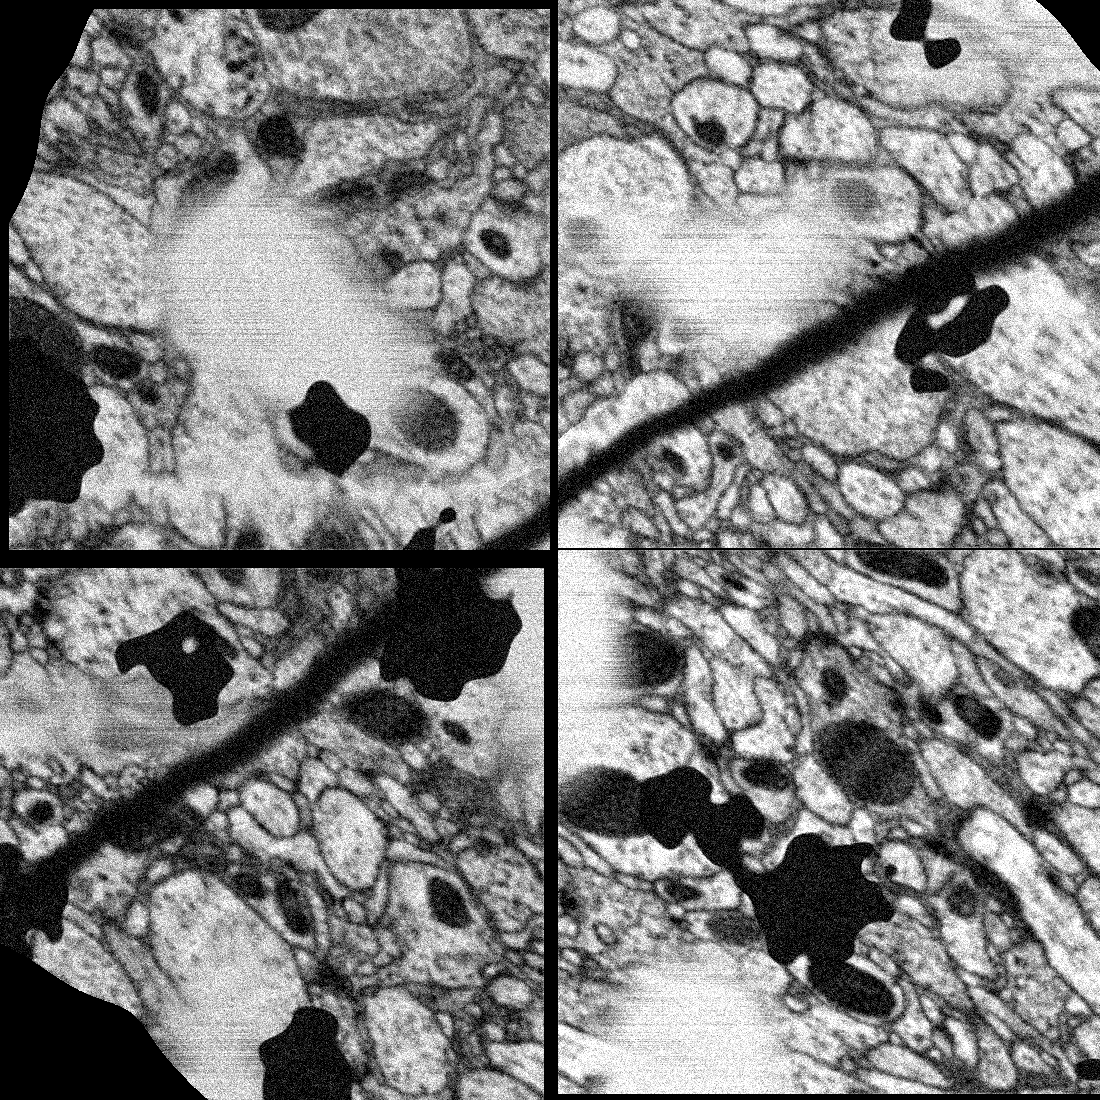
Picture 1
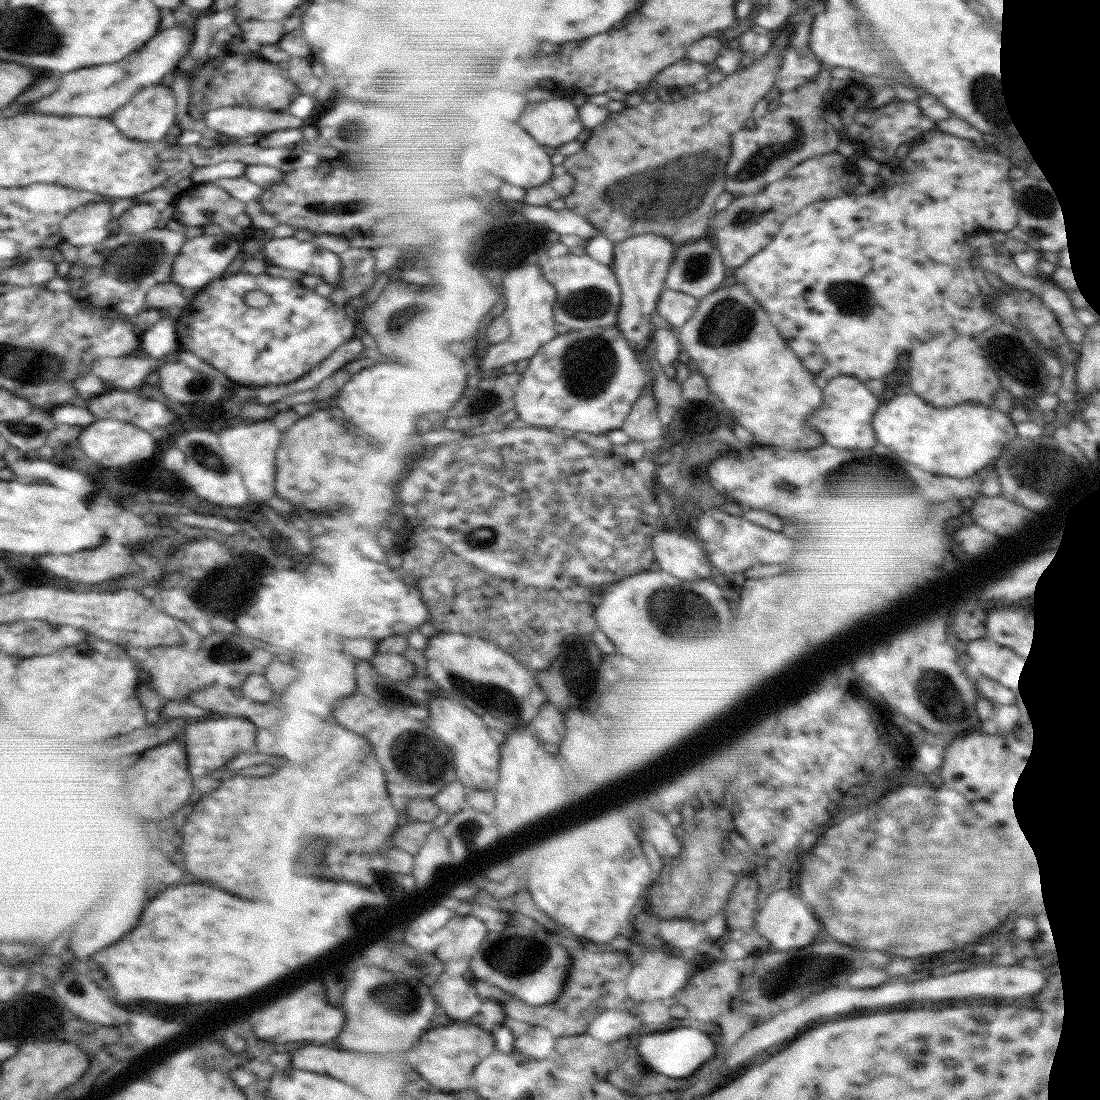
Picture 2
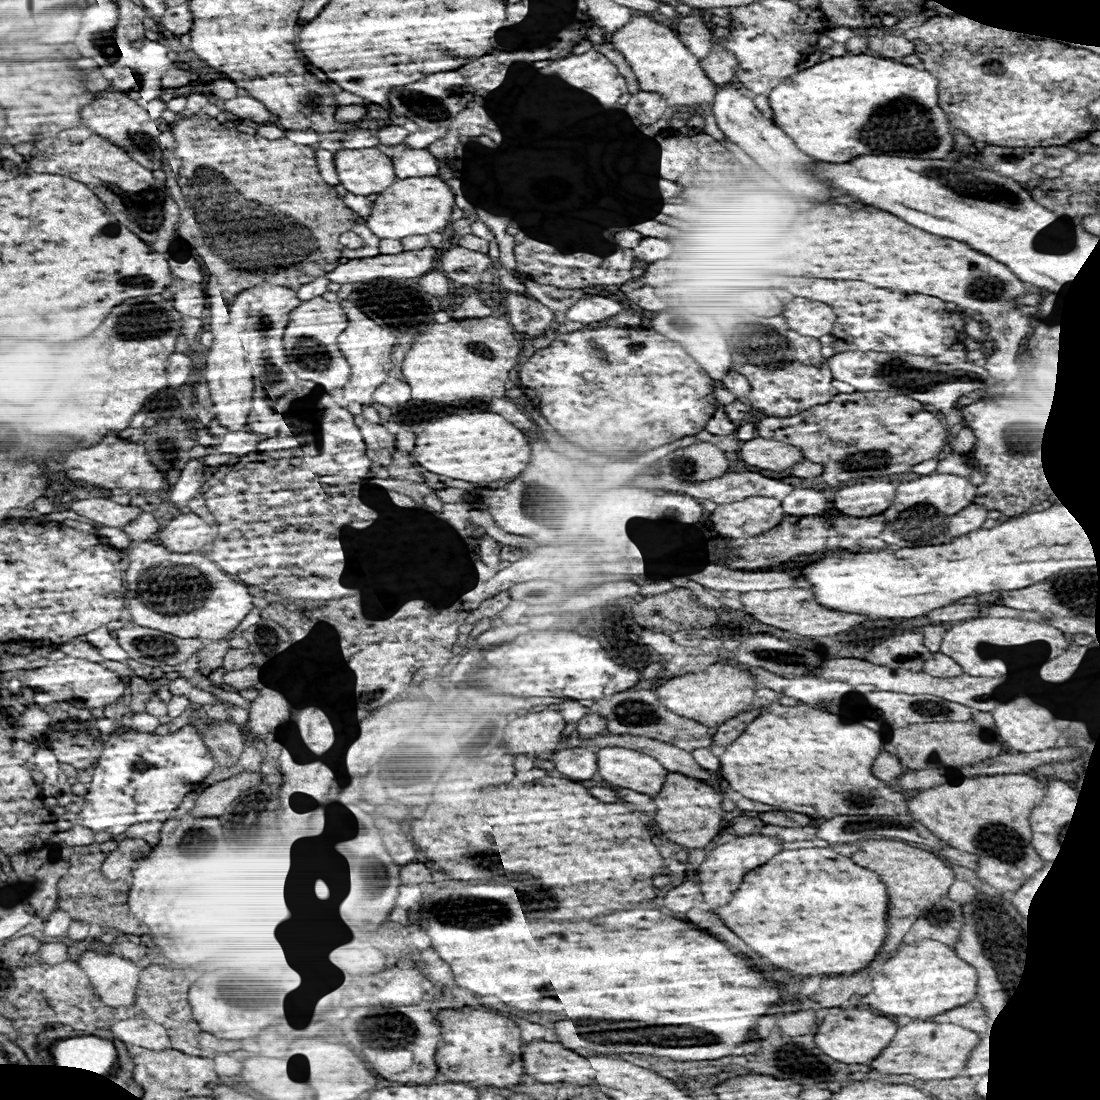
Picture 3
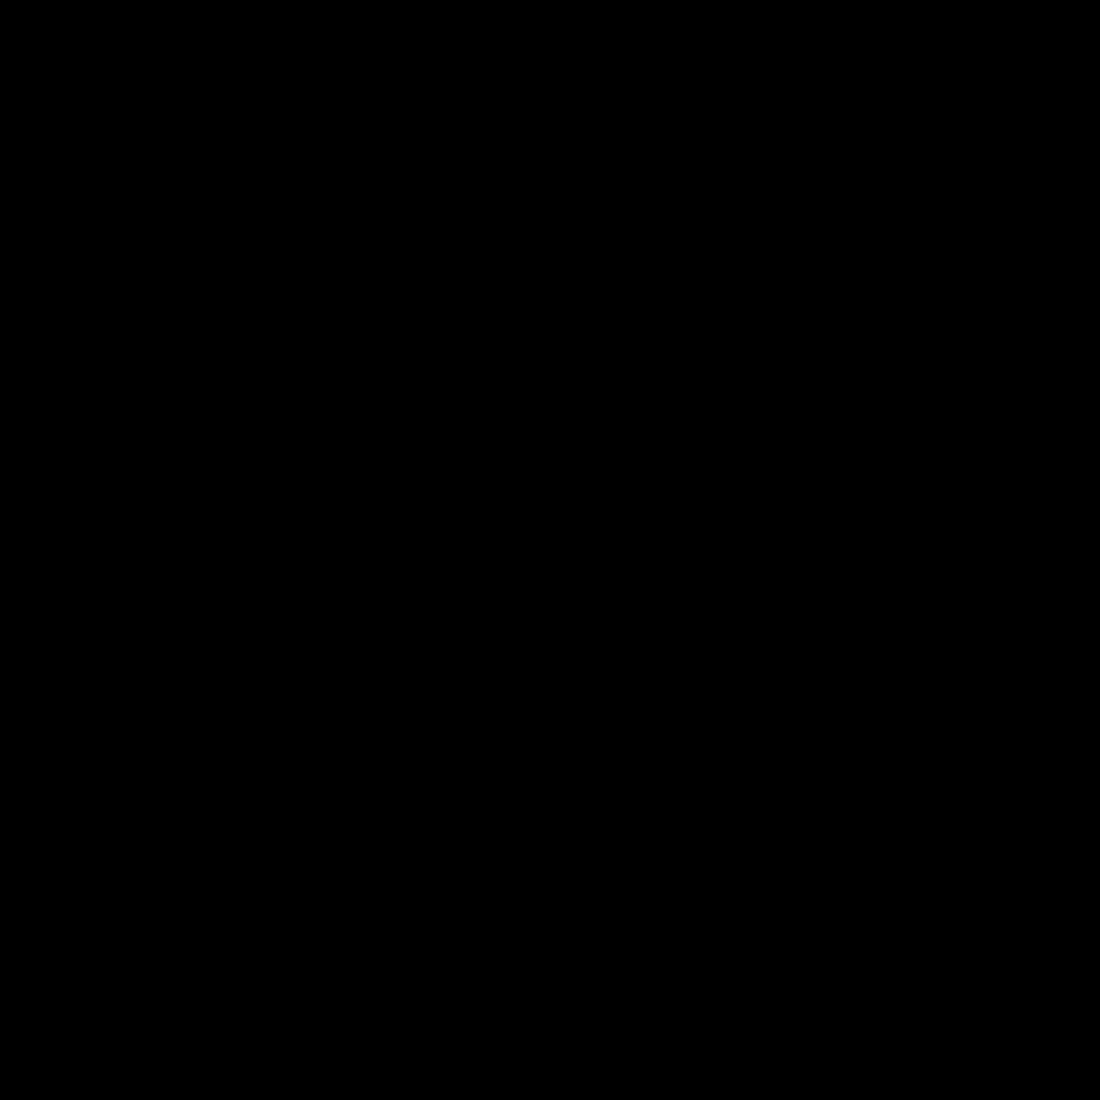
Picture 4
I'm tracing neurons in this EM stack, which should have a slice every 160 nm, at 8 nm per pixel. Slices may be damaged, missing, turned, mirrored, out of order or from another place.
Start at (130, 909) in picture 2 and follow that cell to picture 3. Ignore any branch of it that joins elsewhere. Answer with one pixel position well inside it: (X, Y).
(717, 877)

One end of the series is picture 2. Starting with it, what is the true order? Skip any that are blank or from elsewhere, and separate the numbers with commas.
2, 3, 1

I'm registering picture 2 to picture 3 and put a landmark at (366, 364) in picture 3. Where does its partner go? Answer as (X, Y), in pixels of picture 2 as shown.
(530, 306)

